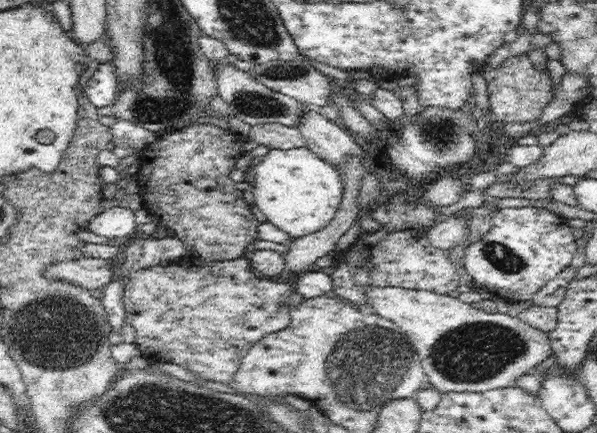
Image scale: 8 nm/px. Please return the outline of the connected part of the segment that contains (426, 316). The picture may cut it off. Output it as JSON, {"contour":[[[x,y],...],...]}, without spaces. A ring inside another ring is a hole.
{"contour":[[[399,287],[389,288],[368,288],[366,289],[366,295],[368,296],[368,306],[375,315],[379,315],[384,319],[389,319],[395,325],[399,325],[400,329],[409,337],[409,341],[414,346],[418,359],[421,360],[422,368],[425,369],[425,375],[429,376],[430,387],[435,387],[441,393],[443,392],[484,392],[492,389],[506,388],[509,386],[515,386],[515,381],[523,375],[533,370],[533,367],[539,365],[542,361],[545,361],[552,355],[551,344],[549,344],[549,335],[547,332],[541,332],[534,329],[531,325],[527,325],[523,320],[517,316],[509,317],[503,313],[485,313],[481,309],[475,309],[463,301],[459,301],[456,295],[438,295],[425,289],[405,289]]]}

